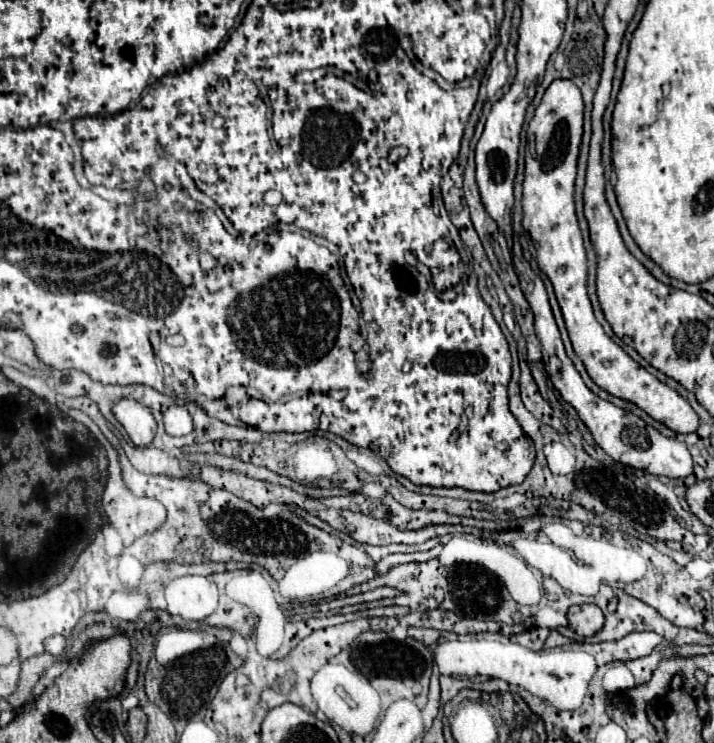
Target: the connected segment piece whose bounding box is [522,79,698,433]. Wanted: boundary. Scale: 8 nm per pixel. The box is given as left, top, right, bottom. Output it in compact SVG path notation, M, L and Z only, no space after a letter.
M568 79L552 81L542 97L542 103L536 107L534 119L528 125L528 137L534 137L534 149L530 151L532 155L526 155L522 225L532 239L534 259L540 271L546 273L554 285L572 347L582 359L590 379L610 395L632 401L652 419L664 423L672 431L692 433L698 429L698 415L690 403L666 383L658 381L652 373L642 369L628 353L624 353L624 349L604 333L602 325L592 313L586 293L586 249L574 209L574 179L582 141L582 123L584 101L580 89L576 89L576 85L572 85Z

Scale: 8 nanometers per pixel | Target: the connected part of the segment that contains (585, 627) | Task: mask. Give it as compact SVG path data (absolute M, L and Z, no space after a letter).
M572 605L568 611L570 627L580 637L592 637L604 625L604 613L596 605Z

